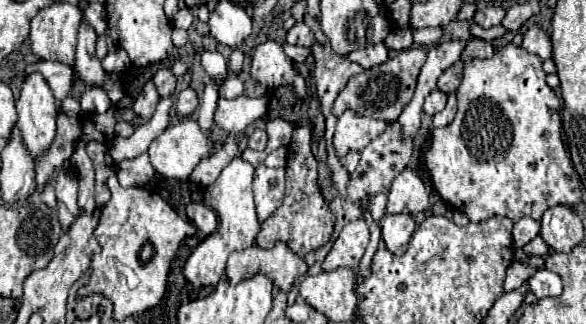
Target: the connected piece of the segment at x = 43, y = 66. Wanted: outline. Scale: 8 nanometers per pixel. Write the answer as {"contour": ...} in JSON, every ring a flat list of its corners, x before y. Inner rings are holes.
{"contour":[[39,61,35,65,29,65,25,73,39,71,43,77,47,77,47,85,51,87,57,107,61,107,61,101,69,95,73,79,75,79,75,69,71,65,65,65,61,61]]}

